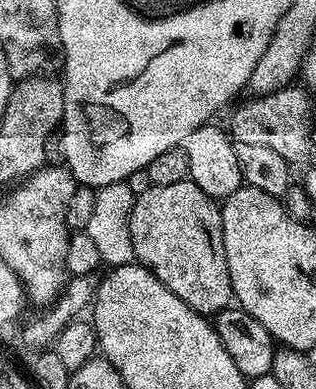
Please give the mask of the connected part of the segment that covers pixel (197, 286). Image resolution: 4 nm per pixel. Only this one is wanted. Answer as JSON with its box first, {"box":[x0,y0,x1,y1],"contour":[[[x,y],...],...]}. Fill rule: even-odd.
{"box":[130,180,235,316],"contour":[[[189,180],[180,184],[151,186],[135,197],[130,238],[134,257],[188,308],[203,316],[216,316],[235,301],[232,280],[222,243],[222,211],[219,203]]]}

